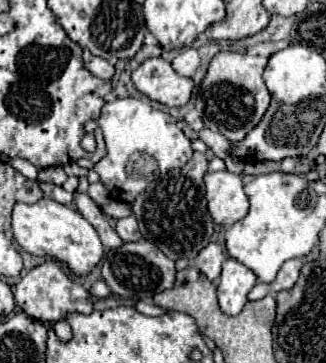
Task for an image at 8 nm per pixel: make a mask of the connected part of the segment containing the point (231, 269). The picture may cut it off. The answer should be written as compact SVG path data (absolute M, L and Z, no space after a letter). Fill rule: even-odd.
M226 259L218 283L218 303L226 315L238 315L248 303L248 293L256 285L256 275L236 259Z

